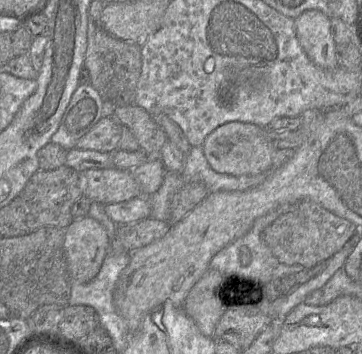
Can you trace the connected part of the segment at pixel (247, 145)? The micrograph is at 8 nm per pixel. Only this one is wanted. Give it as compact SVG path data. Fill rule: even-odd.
M228 122L212 131L202 148L211 168L221 174L247 176L267 173L276 148L267 135L268 128L244 122Z

